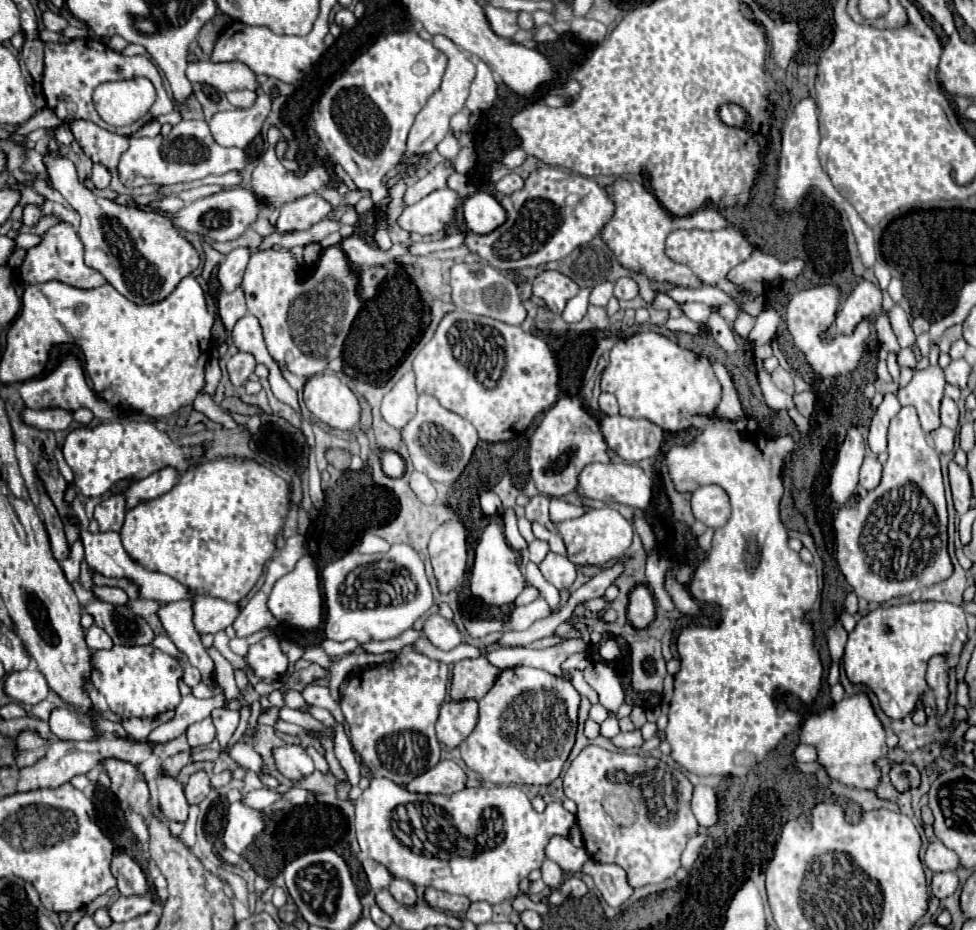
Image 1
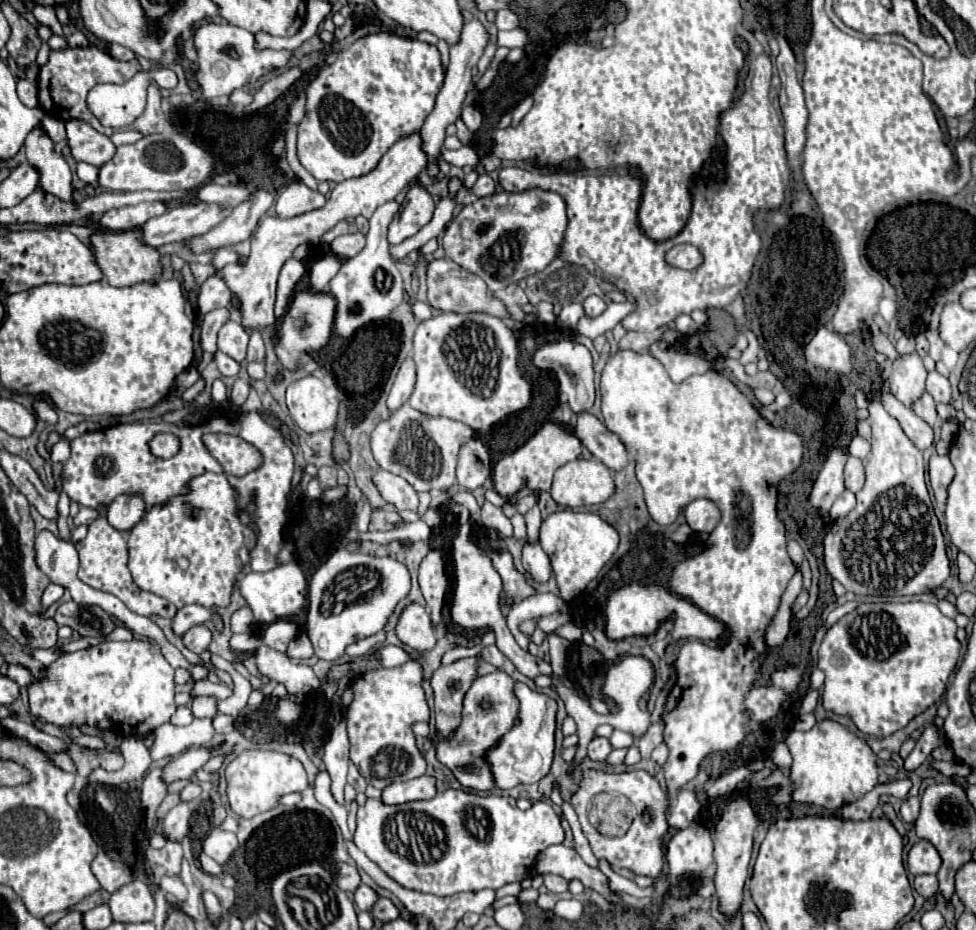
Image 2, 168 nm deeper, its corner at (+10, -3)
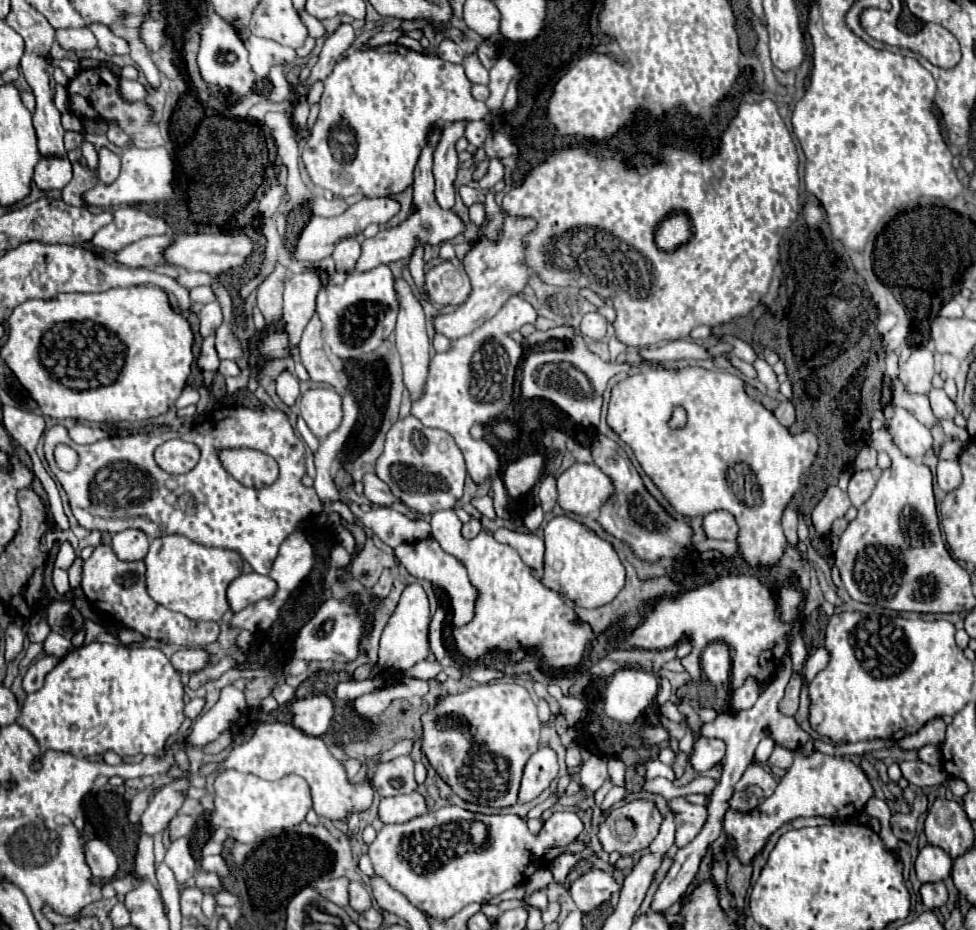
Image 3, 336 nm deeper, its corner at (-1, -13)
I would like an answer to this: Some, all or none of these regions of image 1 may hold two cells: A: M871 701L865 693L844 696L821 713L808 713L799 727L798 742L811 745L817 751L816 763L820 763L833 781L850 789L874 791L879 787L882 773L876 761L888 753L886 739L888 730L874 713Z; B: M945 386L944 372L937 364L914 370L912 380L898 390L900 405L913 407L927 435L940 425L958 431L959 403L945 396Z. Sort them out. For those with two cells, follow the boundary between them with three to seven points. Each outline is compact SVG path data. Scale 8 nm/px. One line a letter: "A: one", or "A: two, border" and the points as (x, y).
A: one
B: two, border (944, 395), (941, 398), (938, 412), (941, 424)

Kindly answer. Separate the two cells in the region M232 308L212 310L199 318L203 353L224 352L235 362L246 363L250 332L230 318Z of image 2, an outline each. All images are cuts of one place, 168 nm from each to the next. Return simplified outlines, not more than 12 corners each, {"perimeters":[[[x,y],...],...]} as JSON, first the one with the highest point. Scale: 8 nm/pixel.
{"perimeters":[[[217,308],[199,318],[203,353],[217,351],[218,332],[232,308]],[[228,319],[217,335],[217,350],[246,363],[250,332]]]}

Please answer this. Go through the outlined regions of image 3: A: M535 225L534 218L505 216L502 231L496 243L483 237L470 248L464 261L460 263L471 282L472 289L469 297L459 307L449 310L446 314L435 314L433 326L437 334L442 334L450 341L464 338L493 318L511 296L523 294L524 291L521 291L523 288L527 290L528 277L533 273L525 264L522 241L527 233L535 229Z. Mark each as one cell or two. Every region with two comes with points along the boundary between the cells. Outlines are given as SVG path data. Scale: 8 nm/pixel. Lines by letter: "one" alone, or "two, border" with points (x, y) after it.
A: one

